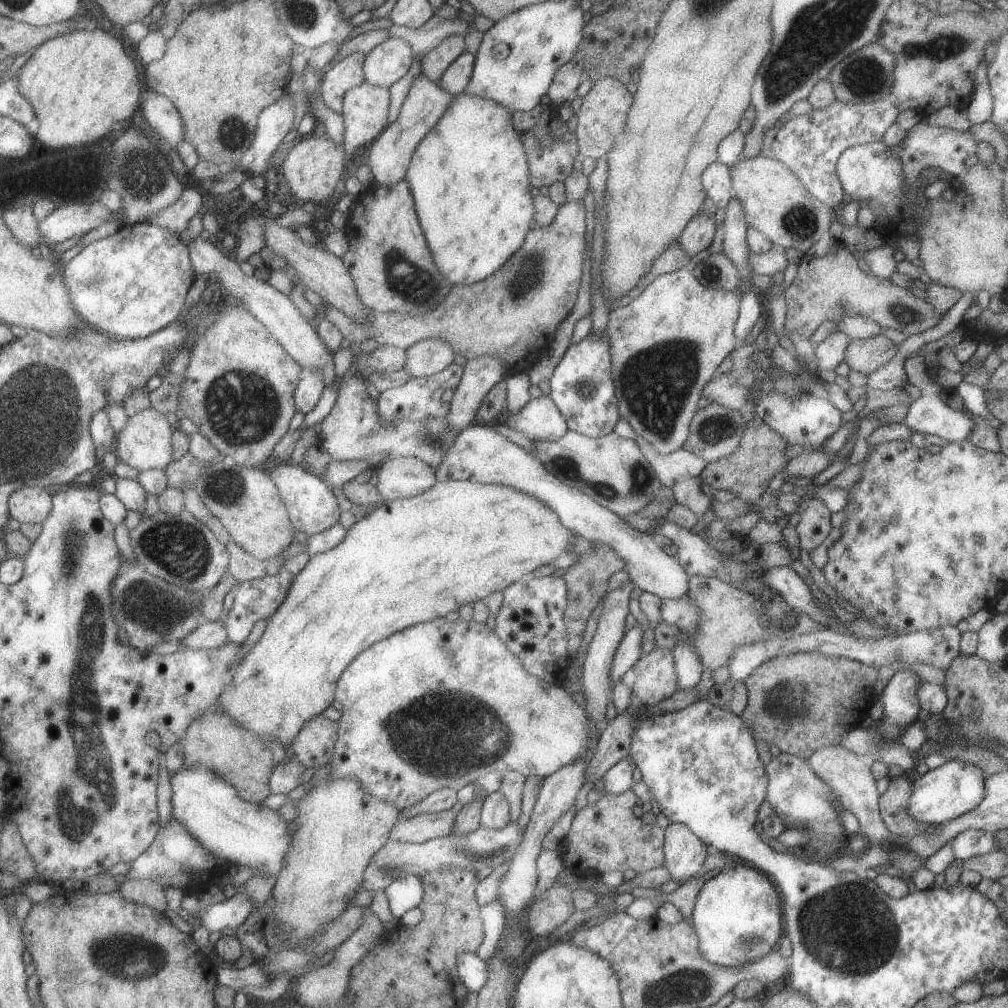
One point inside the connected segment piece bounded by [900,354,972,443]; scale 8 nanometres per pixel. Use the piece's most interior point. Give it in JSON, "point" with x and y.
{"point":[929,414]}

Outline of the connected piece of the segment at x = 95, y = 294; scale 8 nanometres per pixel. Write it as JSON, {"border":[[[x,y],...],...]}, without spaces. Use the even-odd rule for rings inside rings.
{"border":[[[149,222],[125,224],[113,235],[84,246],[71,260],[61,265],[65,286],[81,320],[119,339],[138,339],[171,324],[185,304],[187,290],[196,276],[186,244],[165,228]]]}

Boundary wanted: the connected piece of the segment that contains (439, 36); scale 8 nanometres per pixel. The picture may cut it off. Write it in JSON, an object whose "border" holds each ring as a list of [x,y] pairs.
{"border":[[[433,14],[417,28],[410,29],[406,26],[392,25],[386,31],[388,37],[404,40],[415,56],[424,55],[448,36],[464,35],[470,29],[471,27],[461,19],[447,20]]]}

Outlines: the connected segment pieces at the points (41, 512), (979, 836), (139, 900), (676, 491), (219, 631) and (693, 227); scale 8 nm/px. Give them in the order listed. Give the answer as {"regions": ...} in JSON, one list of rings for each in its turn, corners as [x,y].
{"regions":[[[[23,487],[9,499],[12,518],[19,523],[41,524],[51,513],[51,496],[41,487]]],[[[967,829],[953,837],[952,855],[955,859],[966,861],[977,855],[992,853],[997,848],[995,832]]],[[[123,878],[118,891],[126,901],[151,907],[160,913],[166,909],[165,890],[153,879]]],[[[699,476],[689,477],[685,480],[676,480],[669,493],[673,495],[675,502],[686,506],[698,518],[710,508],[709,498],[701,491],[702,480]]],[[[202,620],[185,637],[182,638],[180,645],[182,648],[189,649],[216,649],[229,642],[225,627],[221,620],[209,622]]],[[[703,206],[694,214],[682,228],[676,240],[680,247],[687,253],[688,258],[707,248],[716,230],[714,216],[703,211]]]]}

